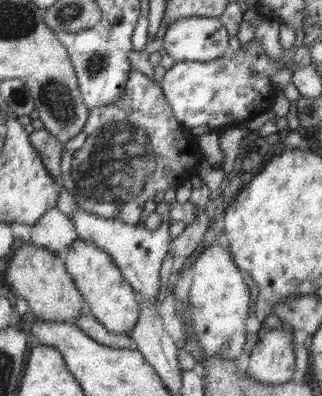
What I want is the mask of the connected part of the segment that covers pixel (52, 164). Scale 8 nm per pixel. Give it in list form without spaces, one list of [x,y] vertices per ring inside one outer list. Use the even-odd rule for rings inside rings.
[[[45,128],[34,130],[29,134],[29,139],[32,147],[38,151],[49,175],[53,177],[56,183],[61,181],[60,161],[64,144]]]

